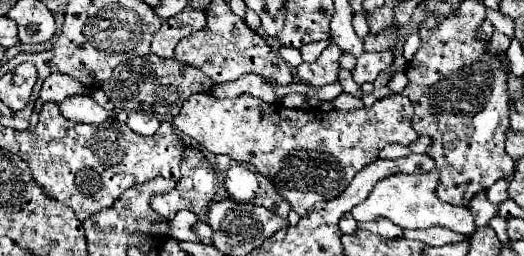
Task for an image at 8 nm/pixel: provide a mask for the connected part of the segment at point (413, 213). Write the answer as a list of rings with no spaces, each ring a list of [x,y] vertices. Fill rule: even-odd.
[[[433,169],[431,173],[417,173],[417,175],[407,175],[407,173],[397,173],[387,179],[381,179],[375,189],[369,193],[369,197],[359,203],[357,207],[351,209],[351,215],[355,221],[373,221],[377,217],[387,217],[393,223],[397,223],[403,229],[427,229],[433,225],[447,227],[455,233],[471,235],[475,233],[477,225],[467,207],[461,205],[451,205],[445,201],[439,201],[435,189],[439,185],[439,171]]]

